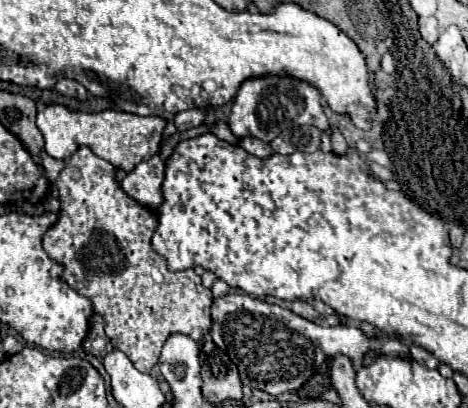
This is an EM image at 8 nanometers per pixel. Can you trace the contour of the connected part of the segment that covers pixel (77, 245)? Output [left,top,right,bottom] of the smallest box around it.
[43,146,211,372]

